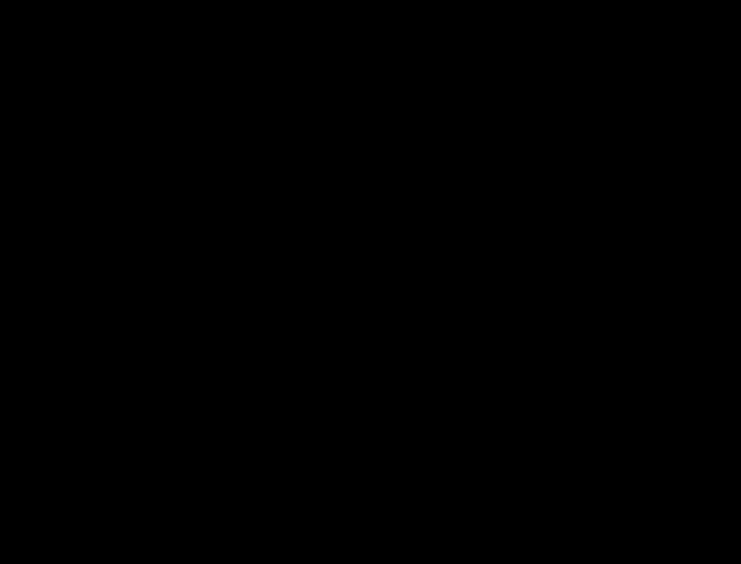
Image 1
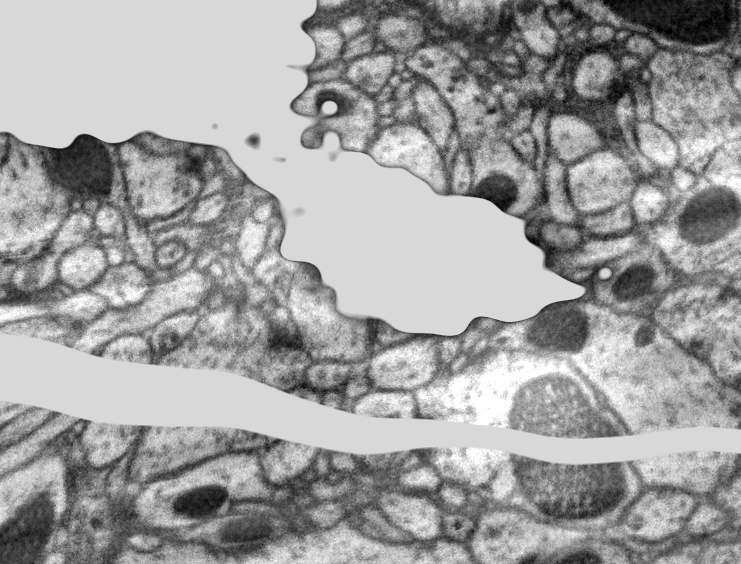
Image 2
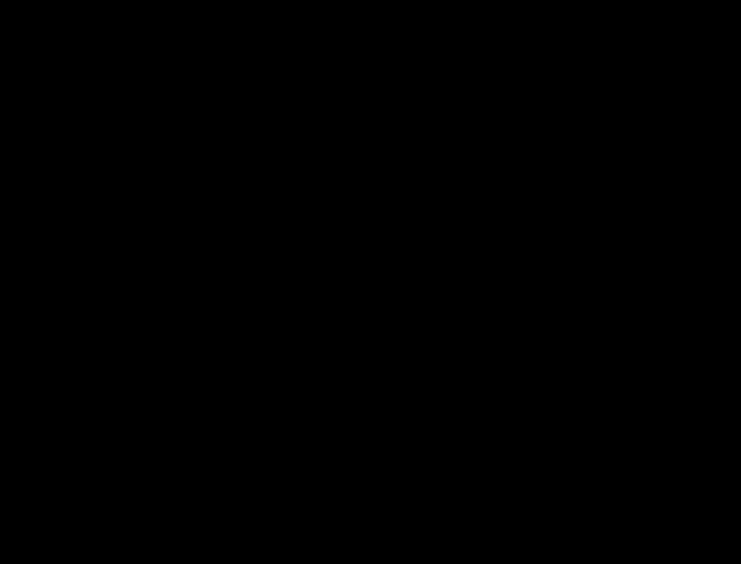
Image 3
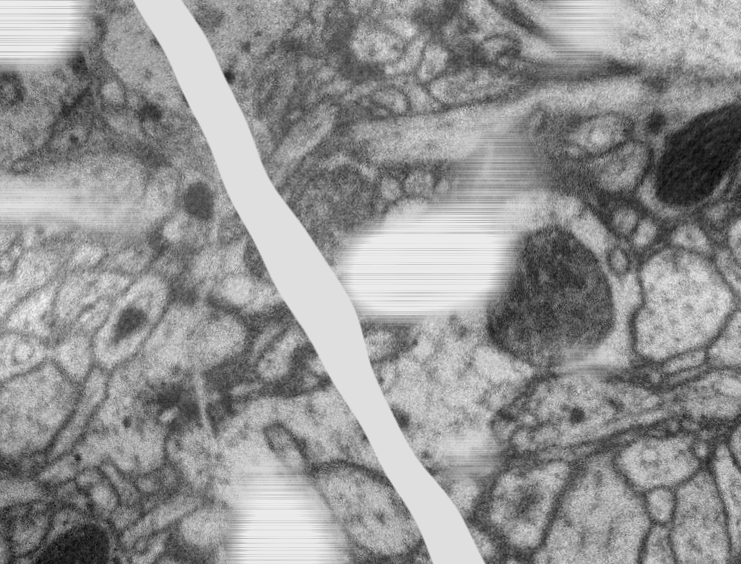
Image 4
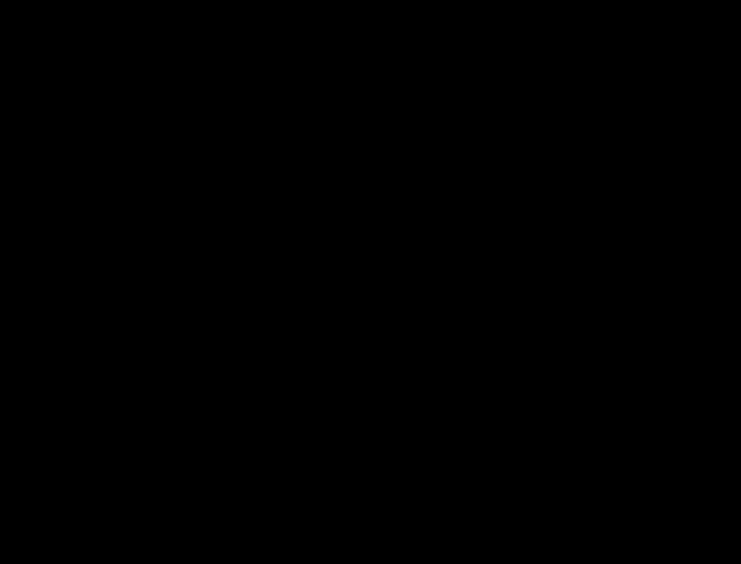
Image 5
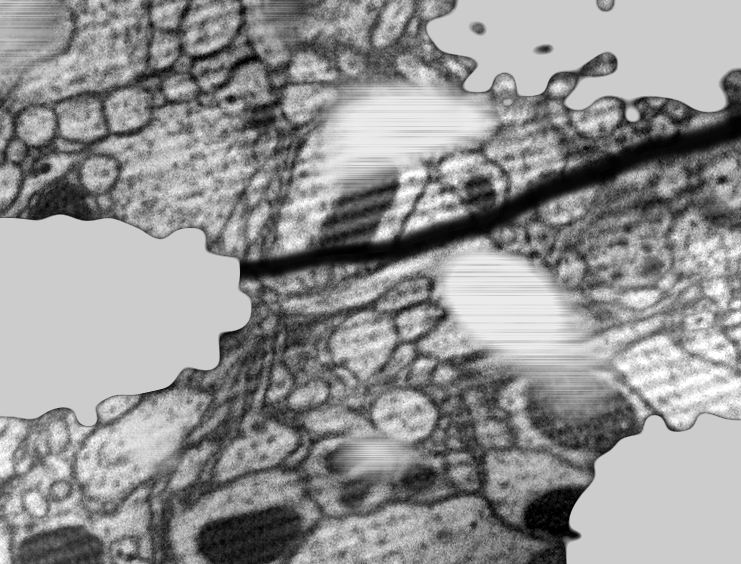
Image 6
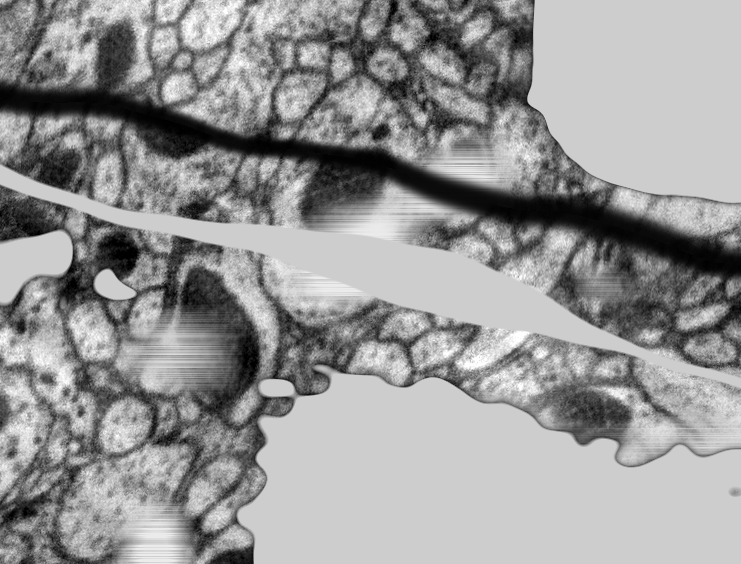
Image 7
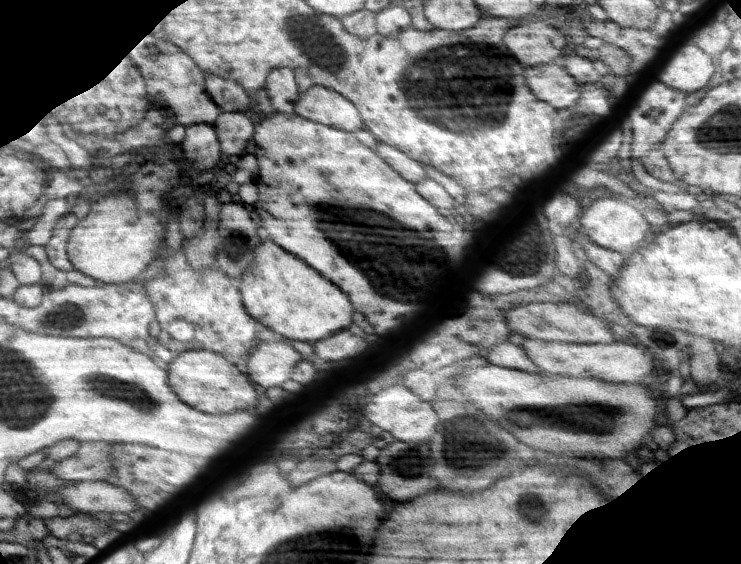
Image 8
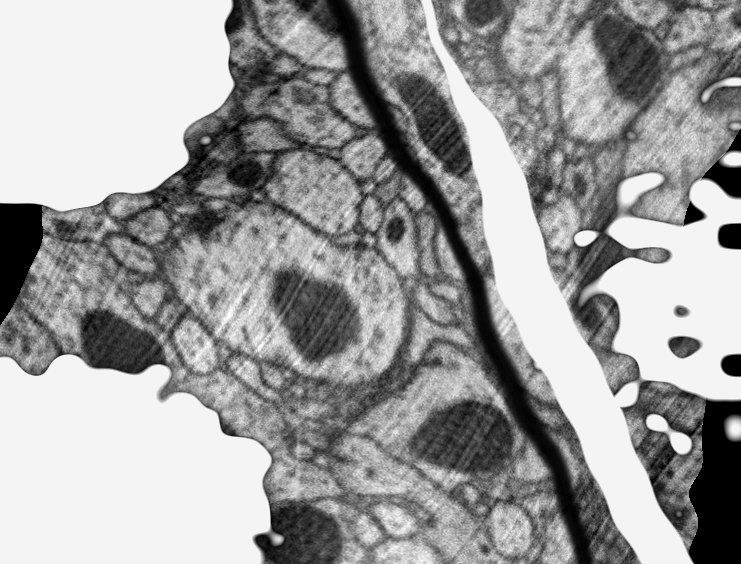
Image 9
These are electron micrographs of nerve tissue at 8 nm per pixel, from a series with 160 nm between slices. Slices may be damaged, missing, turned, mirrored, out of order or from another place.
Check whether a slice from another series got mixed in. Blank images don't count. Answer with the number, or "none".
4

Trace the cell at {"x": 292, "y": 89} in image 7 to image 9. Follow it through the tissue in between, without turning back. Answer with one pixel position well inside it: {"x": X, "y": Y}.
{"x": 198, "y": 347}

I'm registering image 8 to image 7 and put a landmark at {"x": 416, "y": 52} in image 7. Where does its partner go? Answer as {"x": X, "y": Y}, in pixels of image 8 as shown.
{"x": 213, "y": 138}

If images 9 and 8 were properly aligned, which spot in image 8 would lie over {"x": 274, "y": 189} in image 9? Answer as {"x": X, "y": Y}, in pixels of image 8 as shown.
{"x": 265, "y": 259}

